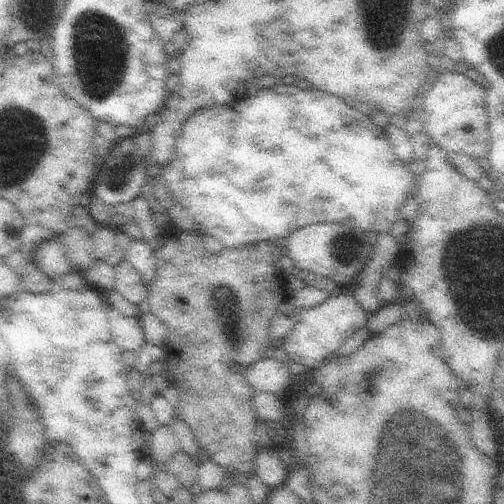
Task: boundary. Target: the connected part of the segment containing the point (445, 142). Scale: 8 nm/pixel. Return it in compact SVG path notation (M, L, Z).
M443 70L424 96L423 131L448 155L454 152L472 156L484 163L490 152L490 130L486 110L487 90L464 73Z

